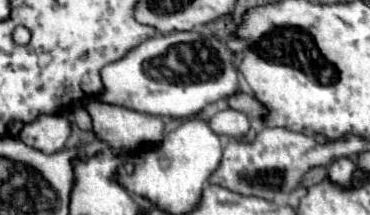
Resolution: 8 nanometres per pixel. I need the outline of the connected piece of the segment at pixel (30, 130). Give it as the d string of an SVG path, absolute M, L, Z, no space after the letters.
M39 115L35 121L27 123L21 129L17 139L49 155L57 153L65 145L69 135L71 135L71 123L67 115Z

